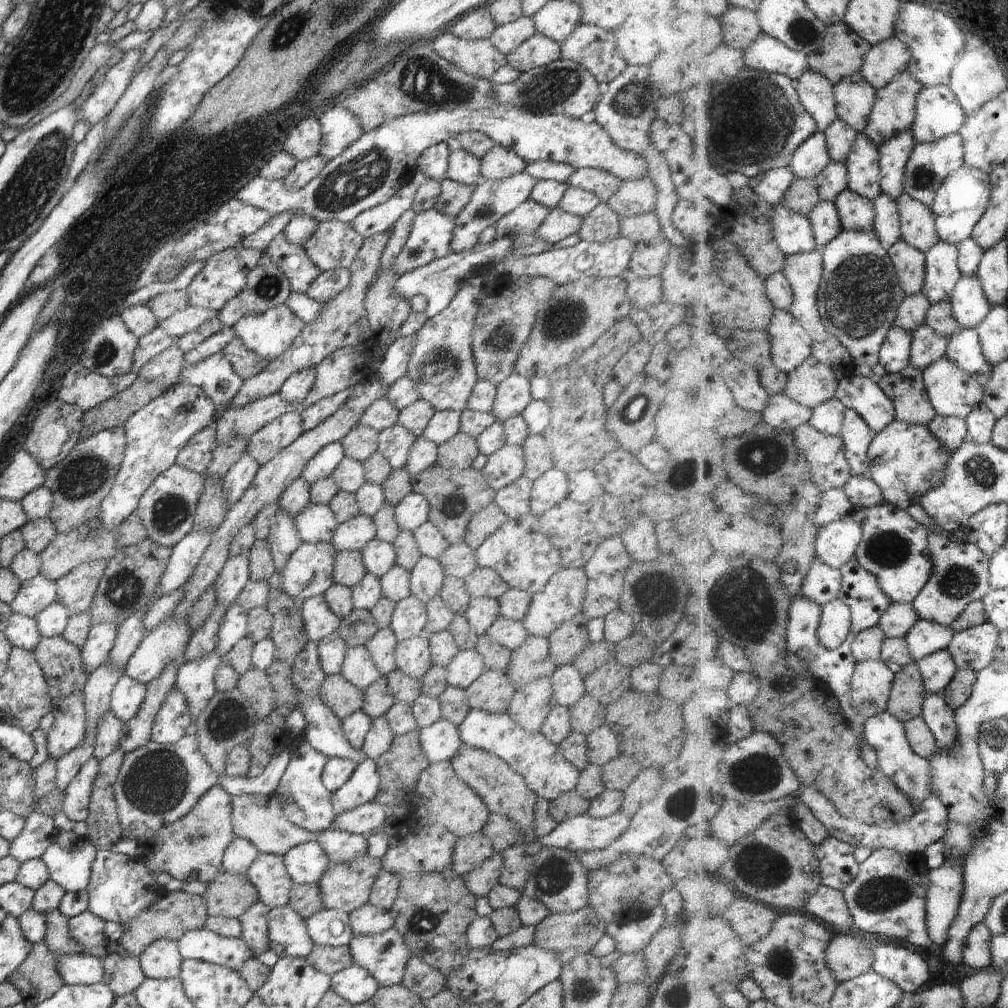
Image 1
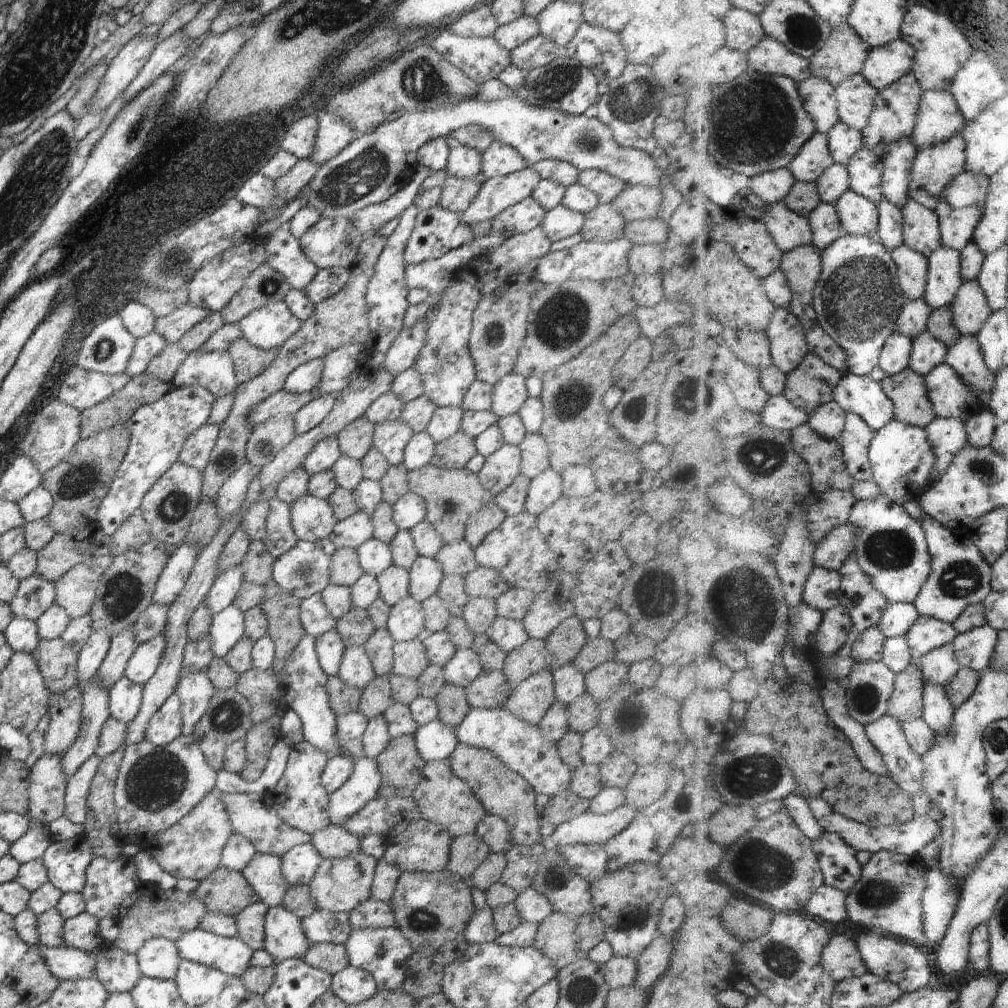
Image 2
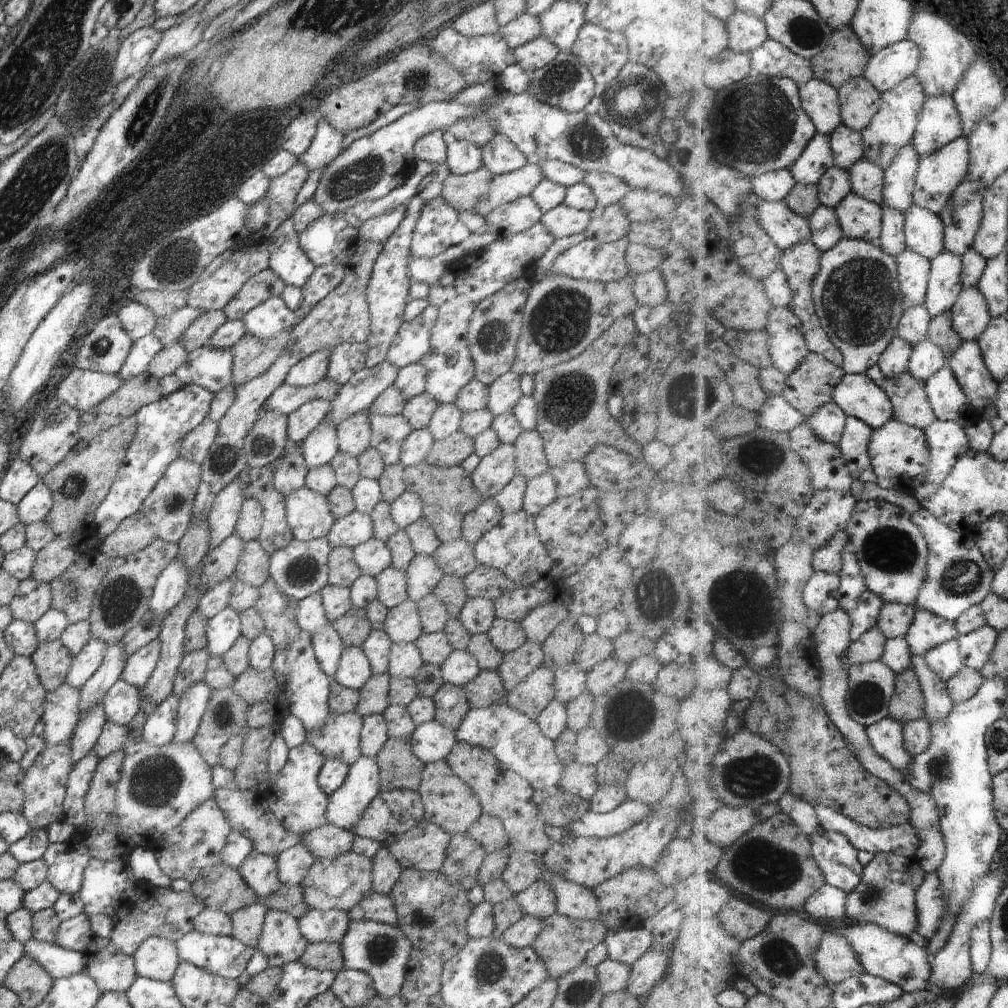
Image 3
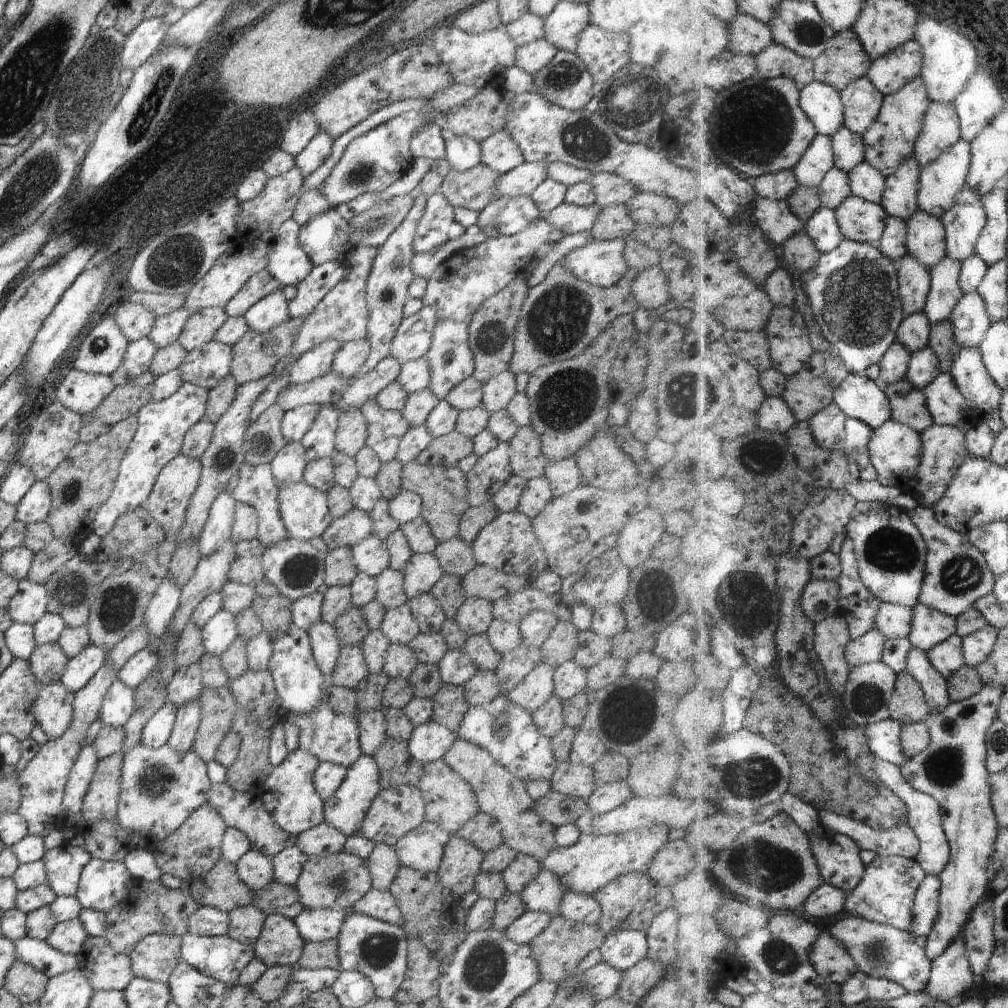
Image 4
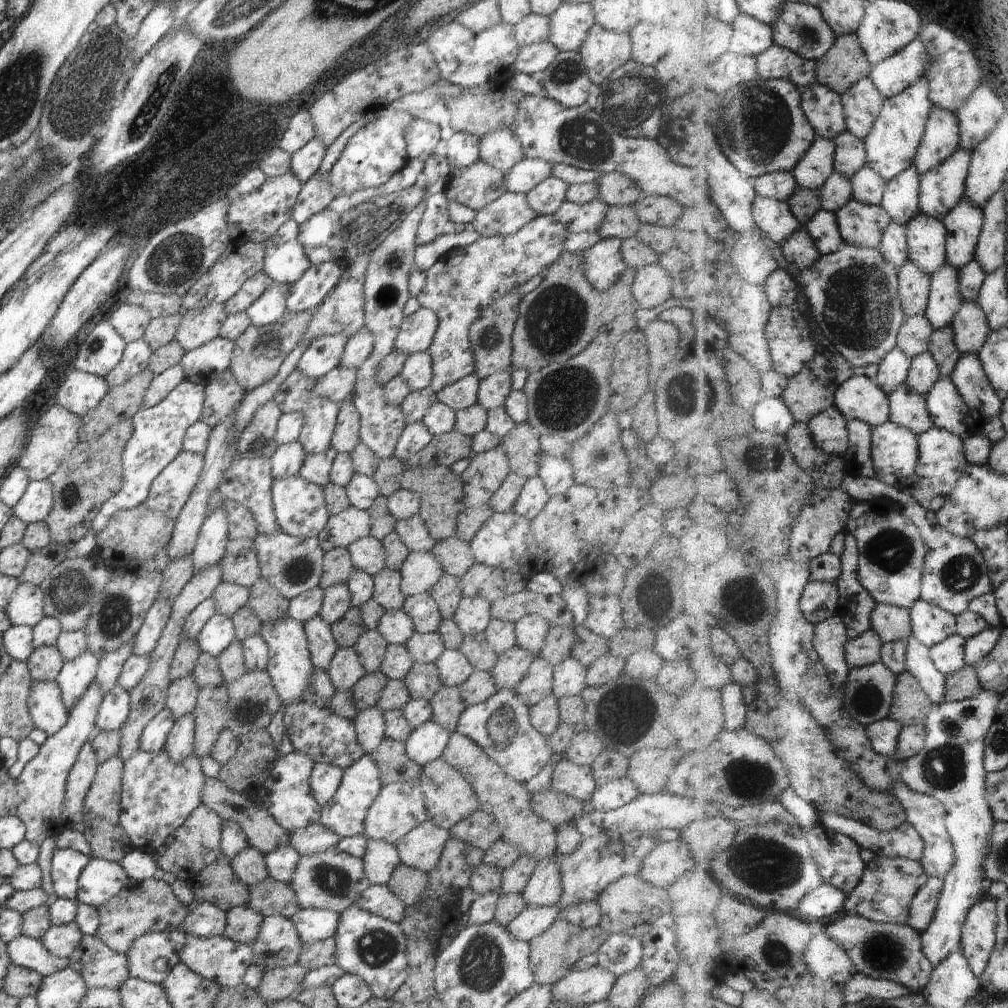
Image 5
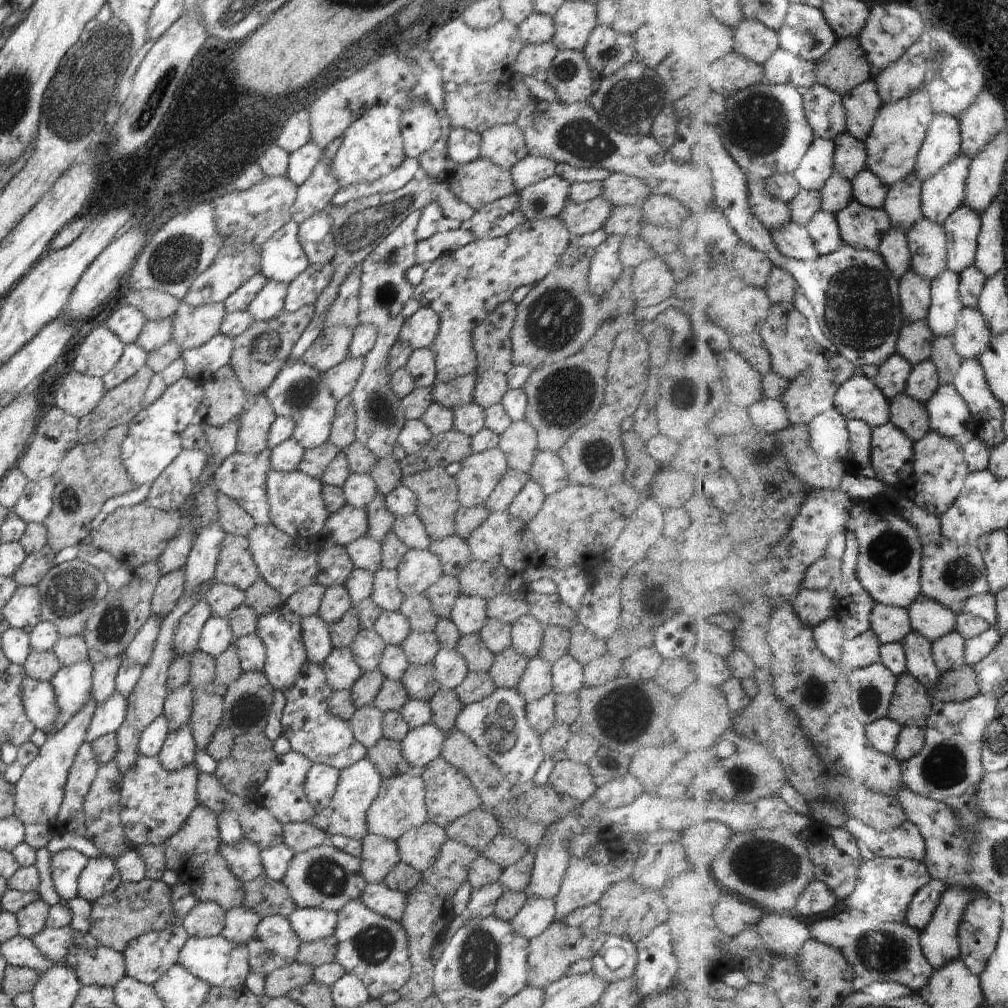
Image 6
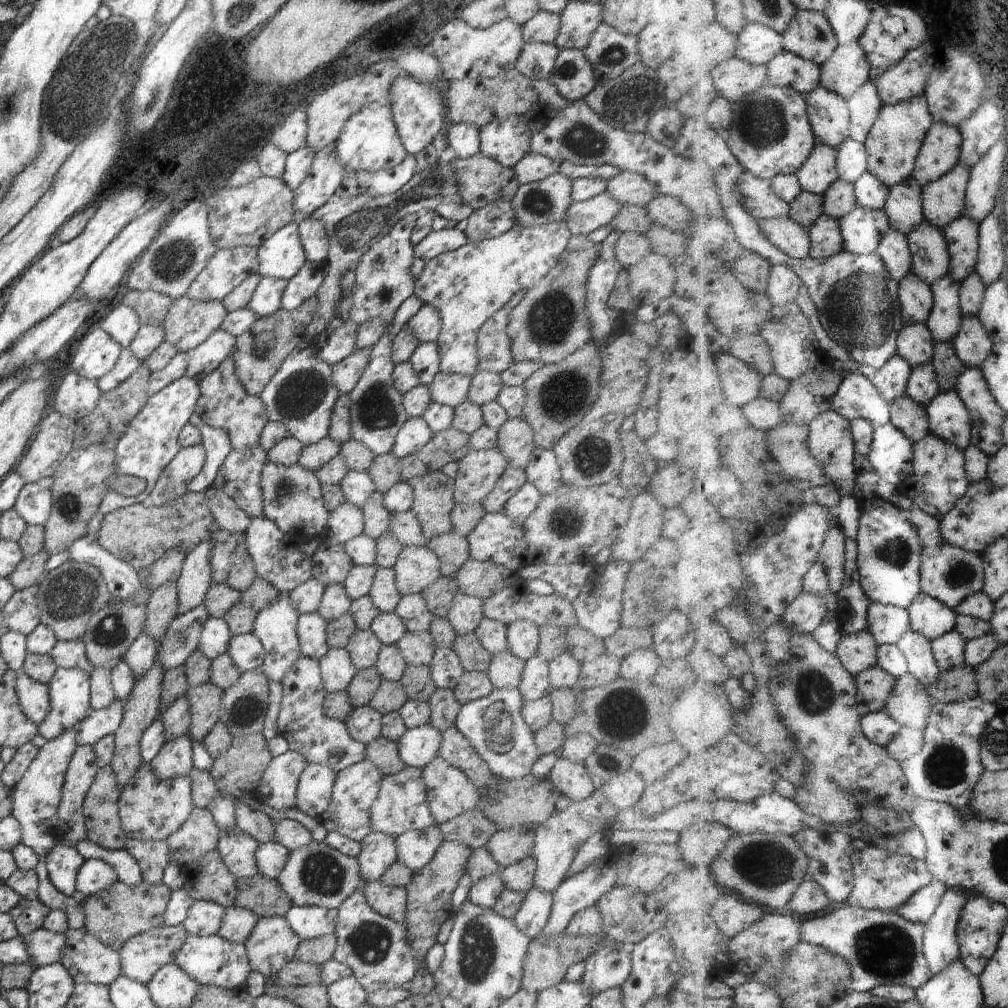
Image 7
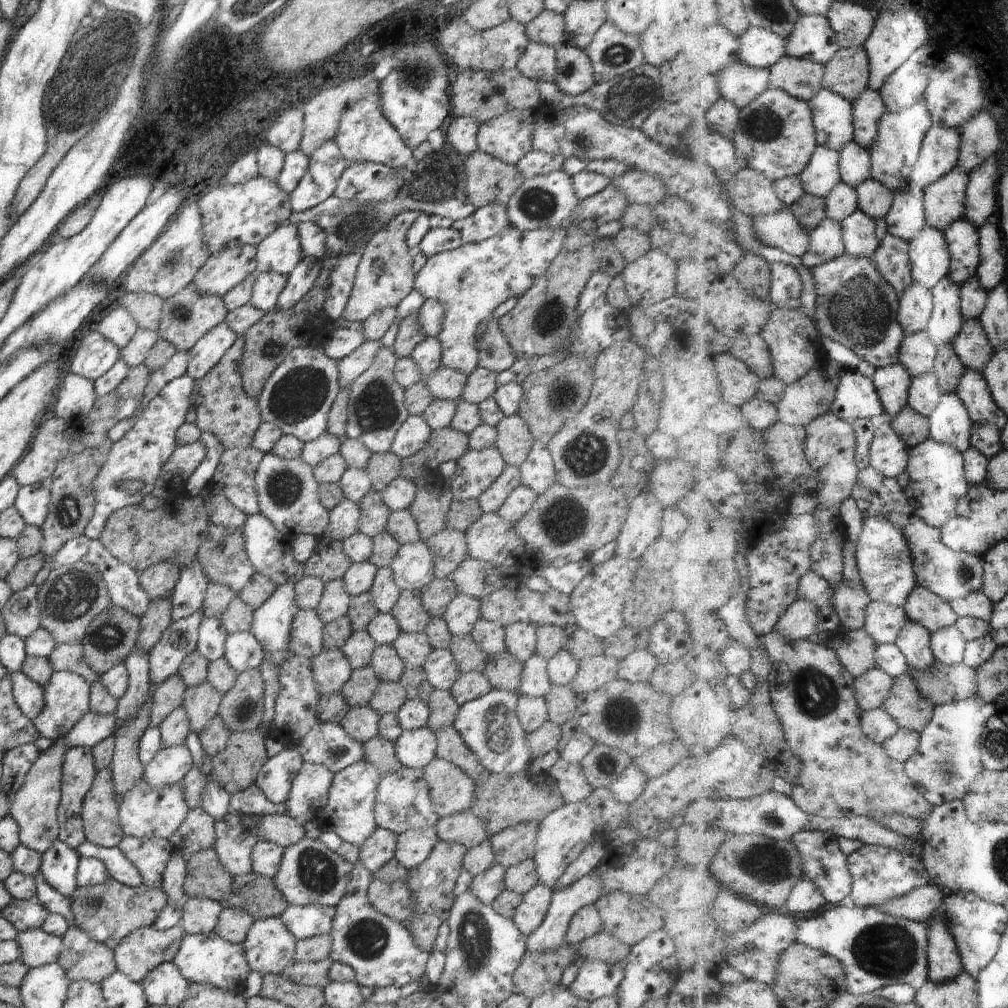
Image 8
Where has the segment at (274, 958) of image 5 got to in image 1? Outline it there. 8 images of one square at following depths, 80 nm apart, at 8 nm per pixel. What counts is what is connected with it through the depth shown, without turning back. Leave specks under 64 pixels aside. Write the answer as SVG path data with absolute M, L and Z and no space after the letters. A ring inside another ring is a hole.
M288 905L271 908L267 914L269 949L282 957L305 957L315 944L307 933L305 919Z

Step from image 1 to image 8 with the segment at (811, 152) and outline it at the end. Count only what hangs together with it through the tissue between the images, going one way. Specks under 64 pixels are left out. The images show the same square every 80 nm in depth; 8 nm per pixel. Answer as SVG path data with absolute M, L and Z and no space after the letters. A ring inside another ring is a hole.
M819 144L811 163L801 177L808 193L828 198L843 182L841 152Z

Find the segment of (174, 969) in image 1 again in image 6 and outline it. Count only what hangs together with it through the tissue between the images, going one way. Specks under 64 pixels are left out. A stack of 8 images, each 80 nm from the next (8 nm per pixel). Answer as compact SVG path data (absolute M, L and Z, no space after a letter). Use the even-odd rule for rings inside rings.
M170 923L166 928L152 931L131 940L123 952L125 976L152 985L178 957L189 934L184 927Z

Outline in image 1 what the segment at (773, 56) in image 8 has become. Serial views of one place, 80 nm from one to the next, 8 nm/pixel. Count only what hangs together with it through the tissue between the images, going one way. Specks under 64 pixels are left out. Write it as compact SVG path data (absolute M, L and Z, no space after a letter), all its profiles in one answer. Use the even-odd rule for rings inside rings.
M731 6L722 17L725 44L745 51L764 32L761 16L746 7Z

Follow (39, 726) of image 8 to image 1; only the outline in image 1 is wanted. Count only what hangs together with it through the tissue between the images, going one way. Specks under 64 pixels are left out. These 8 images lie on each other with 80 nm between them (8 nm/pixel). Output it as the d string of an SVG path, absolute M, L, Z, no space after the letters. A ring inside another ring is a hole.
M112 623L92 626L88 638L81 648L81 663L86 673L90 674L105 664L108 653L113 647L116 631L117 626Z

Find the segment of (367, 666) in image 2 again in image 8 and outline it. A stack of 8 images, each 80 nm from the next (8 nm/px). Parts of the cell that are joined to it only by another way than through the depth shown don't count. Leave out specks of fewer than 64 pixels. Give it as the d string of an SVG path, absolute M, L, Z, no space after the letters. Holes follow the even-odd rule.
M324 649L310 660L317 691L321 695L340 693L353 669L341 649Z

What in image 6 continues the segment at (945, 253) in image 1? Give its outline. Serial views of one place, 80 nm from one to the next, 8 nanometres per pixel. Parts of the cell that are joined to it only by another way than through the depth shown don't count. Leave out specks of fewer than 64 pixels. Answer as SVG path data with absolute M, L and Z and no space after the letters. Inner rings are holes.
M952 269L933 280L933 306L928 322L936 336L954 335L965 304L961 299L961 276Z

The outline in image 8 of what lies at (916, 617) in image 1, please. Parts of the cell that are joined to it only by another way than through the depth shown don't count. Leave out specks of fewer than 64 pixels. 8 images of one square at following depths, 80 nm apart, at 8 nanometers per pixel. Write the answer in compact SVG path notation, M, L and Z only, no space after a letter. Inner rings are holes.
M873 601L867 613L866 628L878 645L896 643L909 619L905 607L892 606L887 602Z

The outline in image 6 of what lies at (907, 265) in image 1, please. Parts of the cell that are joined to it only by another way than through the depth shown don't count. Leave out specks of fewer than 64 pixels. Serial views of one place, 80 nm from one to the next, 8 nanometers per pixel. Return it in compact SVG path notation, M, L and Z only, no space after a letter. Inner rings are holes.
M914 268L910 269L908 274L901 278L901 299L907 323L928 320L930 309L933 306L933 280Z

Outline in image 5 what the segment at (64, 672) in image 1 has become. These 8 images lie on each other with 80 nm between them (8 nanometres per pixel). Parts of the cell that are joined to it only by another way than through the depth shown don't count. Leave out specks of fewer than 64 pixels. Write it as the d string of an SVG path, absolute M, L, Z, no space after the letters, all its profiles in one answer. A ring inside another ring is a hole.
M38 647L32 651L26 666L33 681L52 682L64 663L65 660L56 647Z

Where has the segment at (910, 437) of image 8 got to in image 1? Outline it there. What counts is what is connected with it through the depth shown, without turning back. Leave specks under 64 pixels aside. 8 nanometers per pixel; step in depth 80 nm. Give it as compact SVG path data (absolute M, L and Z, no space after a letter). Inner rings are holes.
M911 364L902 372L888 372L880 384L896 404L898 420L915 425L929 425L937 418L937 408L929 395L922 369Z

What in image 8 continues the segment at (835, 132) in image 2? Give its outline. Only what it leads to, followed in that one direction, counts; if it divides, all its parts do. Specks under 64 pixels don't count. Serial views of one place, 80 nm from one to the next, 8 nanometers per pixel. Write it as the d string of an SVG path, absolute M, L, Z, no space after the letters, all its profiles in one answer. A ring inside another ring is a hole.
M856 141L841 152L841 173L843 182L855 189L873 178L873 156L871 150Z

